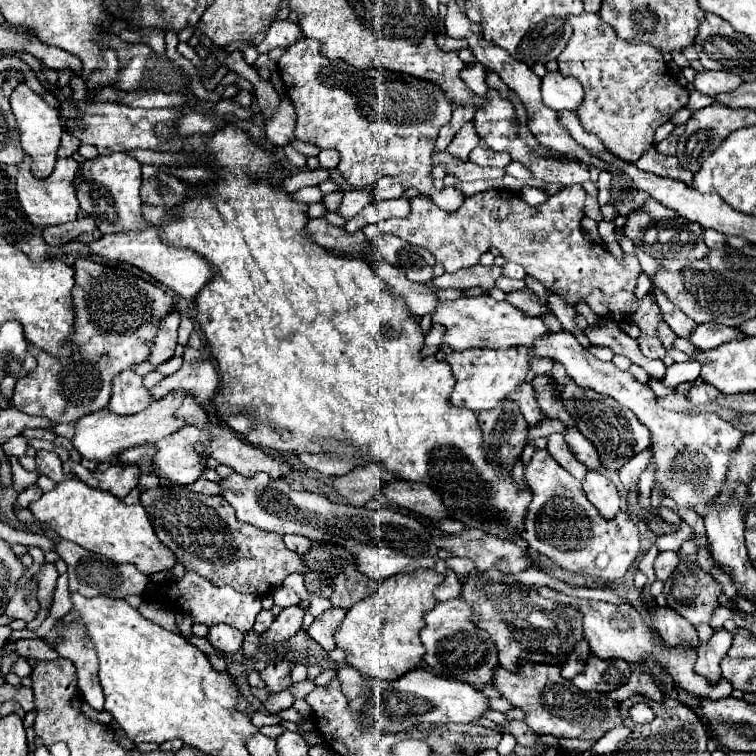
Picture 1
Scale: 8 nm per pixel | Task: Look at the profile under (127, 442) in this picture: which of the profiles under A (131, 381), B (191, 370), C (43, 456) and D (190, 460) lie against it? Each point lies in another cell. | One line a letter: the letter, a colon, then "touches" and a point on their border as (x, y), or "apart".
A: touches (129, 414)
B: touches (165, 396)
C: apart
D: touches (170, 434)

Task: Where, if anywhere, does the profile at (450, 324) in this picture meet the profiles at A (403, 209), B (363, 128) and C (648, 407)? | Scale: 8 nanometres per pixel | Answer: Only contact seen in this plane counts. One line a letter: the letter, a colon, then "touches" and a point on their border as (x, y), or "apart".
A: apart
B: apart
C: touches (538, 336)

